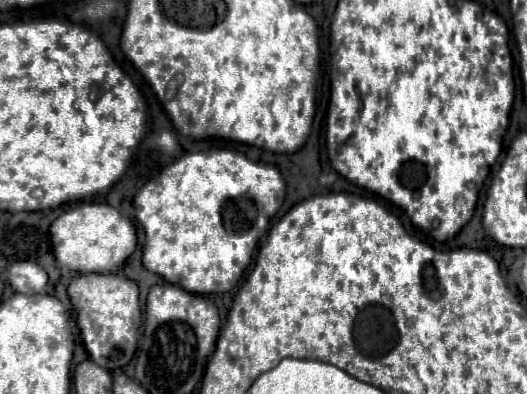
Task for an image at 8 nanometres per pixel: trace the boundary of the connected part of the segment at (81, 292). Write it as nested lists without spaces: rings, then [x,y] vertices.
[[[80,274],[70,280],[68,296],[76,310],[76,324],[92,362],[104,370],[124,368],[136,352],[142,318],[136,282],[118,274]]]

